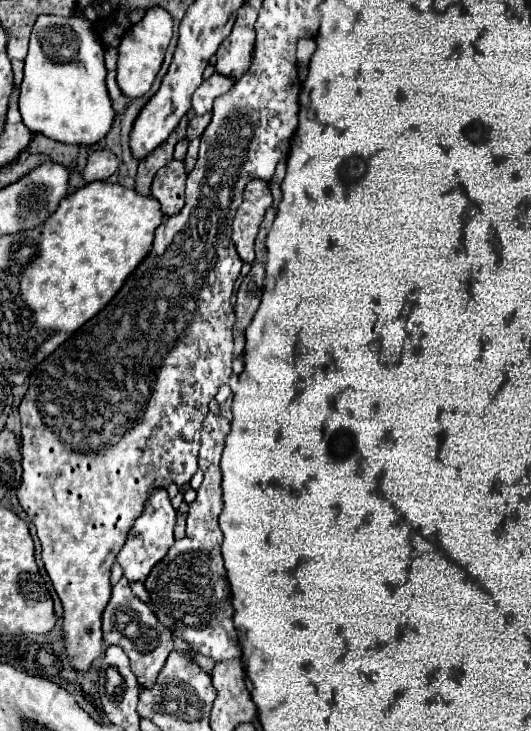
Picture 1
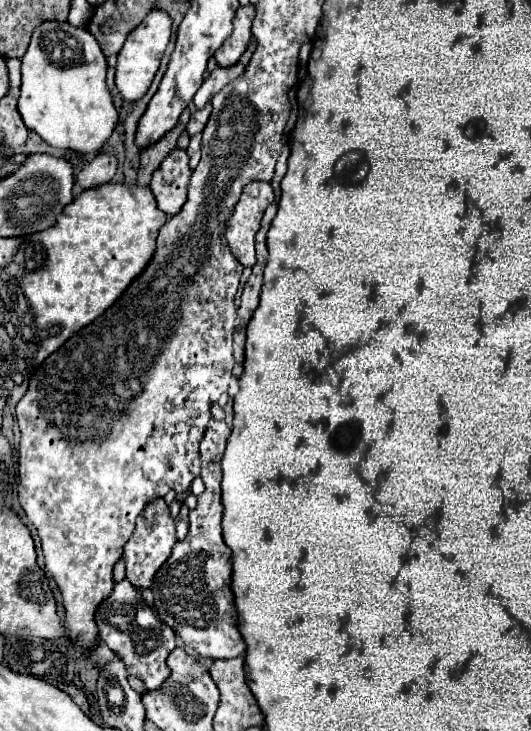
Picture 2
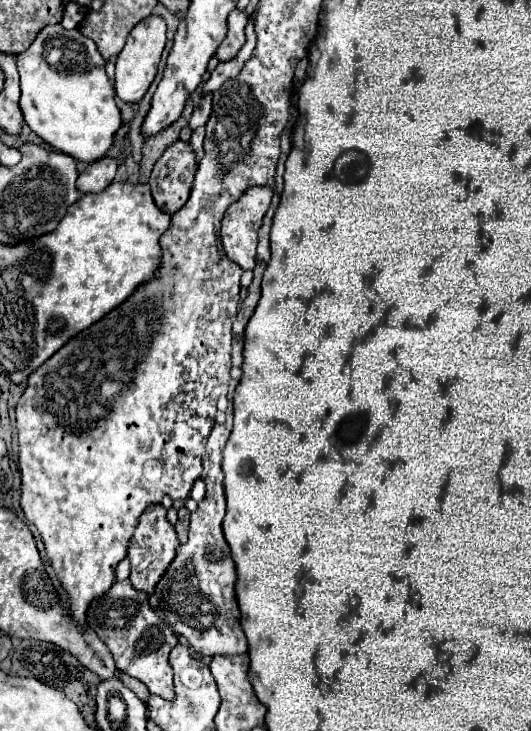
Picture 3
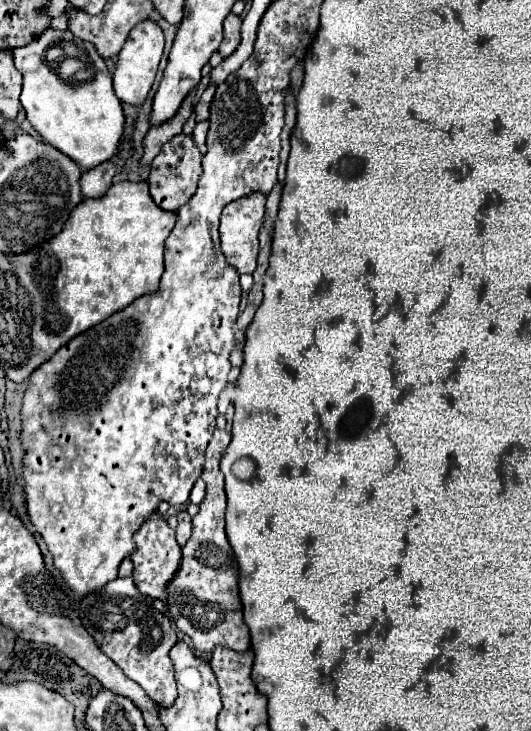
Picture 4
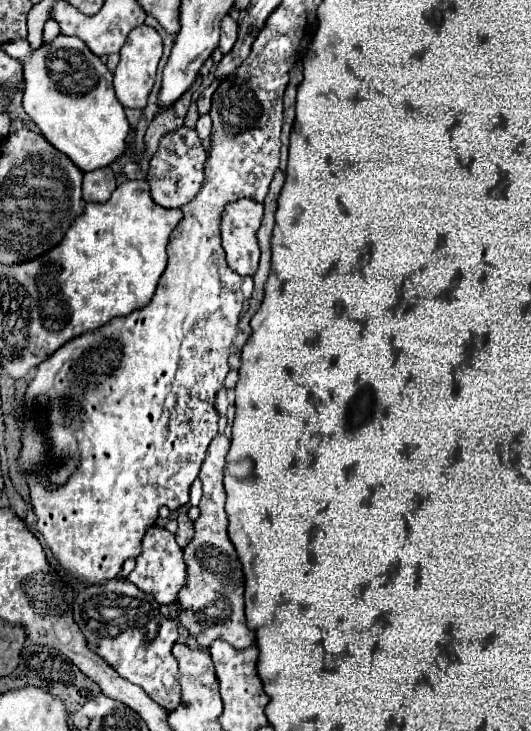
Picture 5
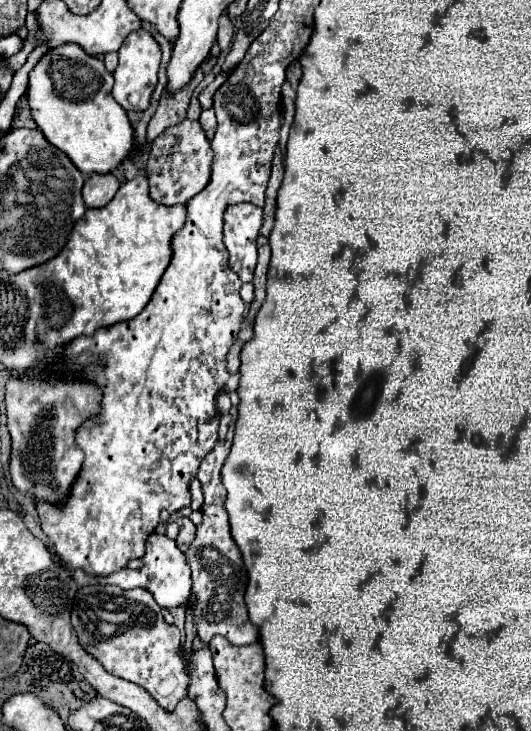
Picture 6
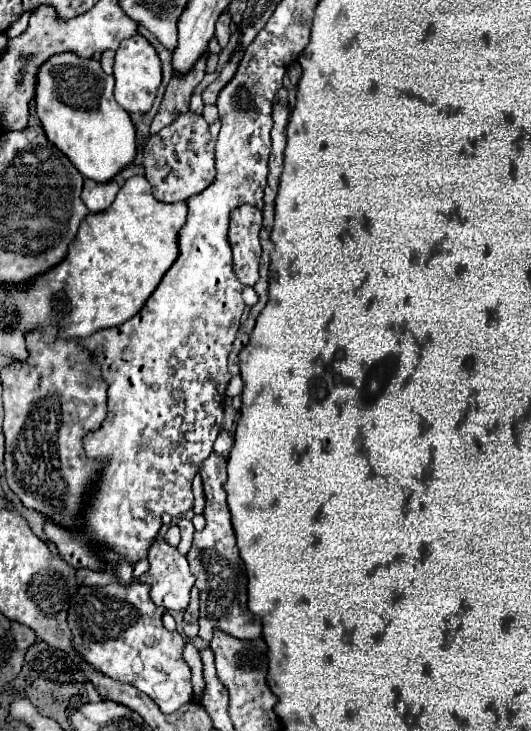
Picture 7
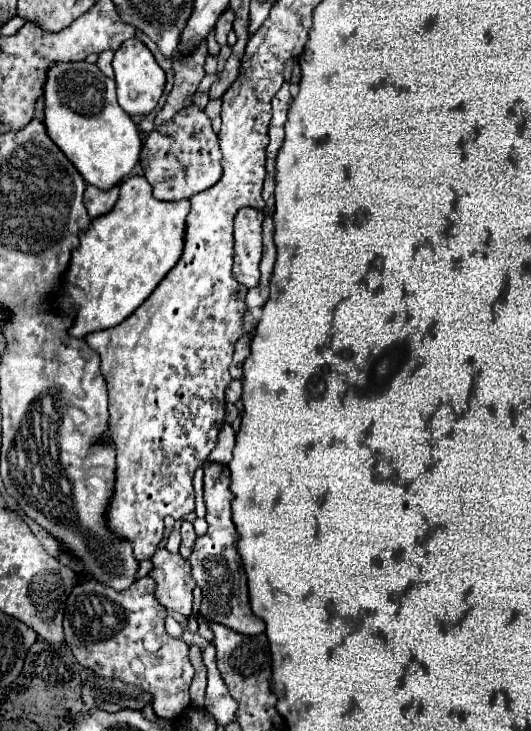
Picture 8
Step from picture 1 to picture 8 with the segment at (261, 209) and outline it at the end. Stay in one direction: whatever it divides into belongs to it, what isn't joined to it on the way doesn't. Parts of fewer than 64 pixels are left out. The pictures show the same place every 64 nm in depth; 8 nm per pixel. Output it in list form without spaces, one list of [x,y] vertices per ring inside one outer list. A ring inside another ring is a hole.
[[[240,208],[234,218],[234,268],[232,272],[236,280],[248,288],[254,288],[260,280],[258,264],[262,258],[262,236],[260,236],[262,220],[264,220],[264,214],[262,210],[256,210],[256,208]]]

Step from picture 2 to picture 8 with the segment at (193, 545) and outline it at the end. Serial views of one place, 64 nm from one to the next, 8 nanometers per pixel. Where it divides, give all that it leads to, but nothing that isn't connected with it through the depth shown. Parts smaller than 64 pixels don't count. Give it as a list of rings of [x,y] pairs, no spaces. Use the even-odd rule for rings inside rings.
[[[208,462],[204,466],[204,500],[206,500],[206,522],[208,522],[208,532],[204,536],[198,536],[194,542],[194,550],[190,554],[190,566],[192,566],[192,576],[196,584],[202,588],[202,606],[200,606],[200,636],[206,640],[212,638],[212,630],[208,622],[218,622],[226,628],[232,628],[234,632],[246,634],[246,636],[256,636],[264,632],[264,620],[250,614],[250,602],[248,602],[248,588],[246,588],[246,574],[242,568],[242,560],[236,552],[236,540],[238,534],[232,524],[232,512],[230,512],[230,502],[232,502],[232,492],[228,490],[230,484],[230,472],[226,464],[220,462]]]

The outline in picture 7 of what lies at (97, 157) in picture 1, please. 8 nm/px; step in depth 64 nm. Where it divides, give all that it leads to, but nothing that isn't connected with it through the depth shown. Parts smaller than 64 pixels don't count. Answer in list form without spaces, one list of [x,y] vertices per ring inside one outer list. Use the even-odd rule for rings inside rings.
[[[86,180],[84,190],[82,190],[82,200],[90,212],[102,212],[112,204],[118,190],[120,186],[114,180],[108,180],[108,182]]]

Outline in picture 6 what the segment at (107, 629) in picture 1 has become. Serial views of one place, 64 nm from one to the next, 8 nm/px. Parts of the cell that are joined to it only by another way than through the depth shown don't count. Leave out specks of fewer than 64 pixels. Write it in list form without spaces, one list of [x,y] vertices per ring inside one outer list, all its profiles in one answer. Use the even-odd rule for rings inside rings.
[[[92,584],[76,592],[72,606],[72,626],[78,632],[80,644],[100,660],[100,664],[128,682],[142,686],[162,708],[172,712],[180,698],[186,696],[188,674],[184,660],[178,656],[180,632],[164,622],[162,610],[144,588],[124,590],[112,584]],[[100,622],[116,624],[114,634],[102,634]]]

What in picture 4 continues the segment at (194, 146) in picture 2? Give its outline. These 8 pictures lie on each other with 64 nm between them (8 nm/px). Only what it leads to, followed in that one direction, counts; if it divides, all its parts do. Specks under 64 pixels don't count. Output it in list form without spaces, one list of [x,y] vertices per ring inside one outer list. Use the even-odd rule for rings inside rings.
[[[200,122],[200,124],[196,124],[194,134],[192,134],[194,144],[200,148],[200,152],[202,152],[202,154],[206,152],[206,144],[204,144],[204,140],[206,140],[206,132],[208,132],[208,122]]]

